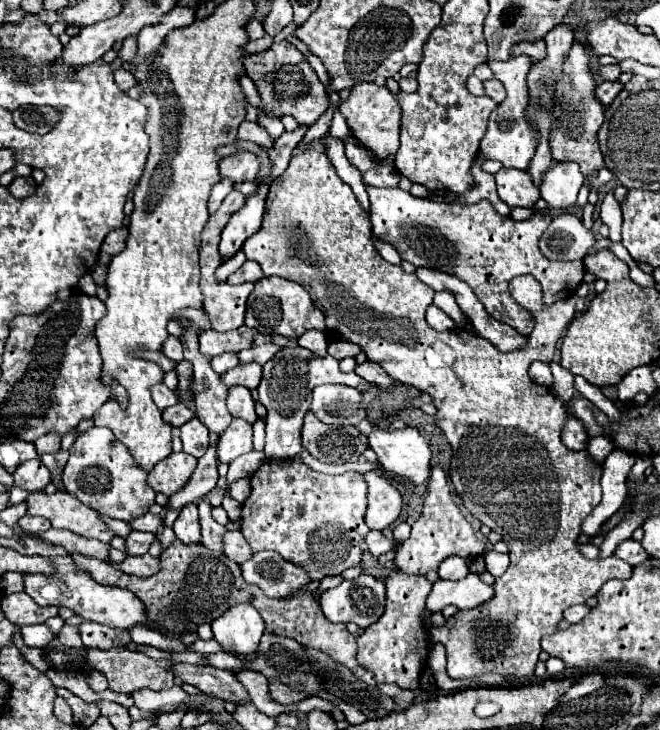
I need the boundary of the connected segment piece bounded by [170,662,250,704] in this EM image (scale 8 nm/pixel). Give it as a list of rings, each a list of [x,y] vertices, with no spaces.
[[[184,662],[172,664],[170,672],[174,676],[182,678],[182,682],[192,684],[206,694],[214,694],[222,700],[236,702],[236,704],[248,704],[250,702],[250,696],[248,696],[246,688],[238,682],[234,672],[216,670],[216,668],[210,668],[210,666],[184,664]]]

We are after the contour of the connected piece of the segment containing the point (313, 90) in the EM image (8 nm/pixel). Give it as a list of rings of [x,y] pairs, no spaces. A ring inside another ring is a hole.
[[[282,40],[278,44],[272,44],[266,52],[250,54],[242,58],[246,76],[254,80],[258,96],[262,100],[262,108],[274,114],[274,118],[282,118],[286,114],[294,116],[298,124],[312,126],[318,122],[318,118],[328,110],[328,94],[324,86],[320,84],[316,72],[308,64],[306,56],[288,40]]]

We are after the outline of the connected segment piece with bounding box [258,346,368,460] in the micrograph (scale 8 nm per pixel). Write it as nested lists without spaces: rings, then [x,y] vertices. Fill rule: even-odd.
[[[284,346],[280,348],[274,358],[270,358],[264,364],[264,374],[258,386],[260,402],[268,410],[266,418],[266,458],[268,460],[288,460],[294,458],[296,454],[302,452],[300,444],[300,430],[302,430],[302,418],[308,412],[312,400],[312,390],[318,384],[346,384],[354,386],[358,390],[366,390],[368,382],[356,376],[354,372],[346,374],[338,368],[338,360],[330,354],[326,356],[316,356],[314,352],[302,348],[302,346]]]

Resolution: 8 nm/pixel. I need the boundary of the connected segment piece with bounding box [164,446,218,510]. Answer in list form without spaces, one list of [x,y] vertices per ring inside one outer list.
[[[210,446],[202,458],[198,458],[198,466],[190,480],[174,492],[174,496],[168,498],[166,510],[180,510],[188,502],[198,502],[202,496],[206,496],[210,490],[214,490],[218,482],[218,470],[216,470],[216,446]]]

